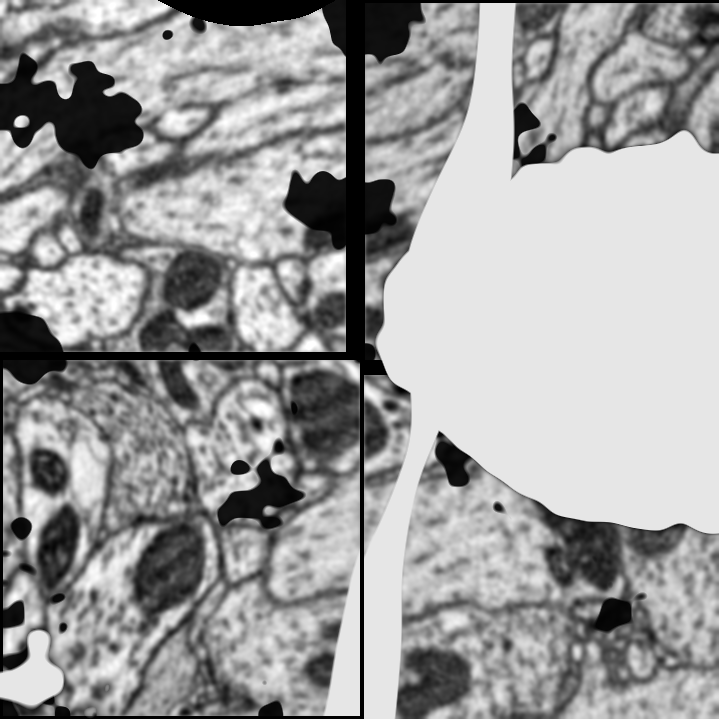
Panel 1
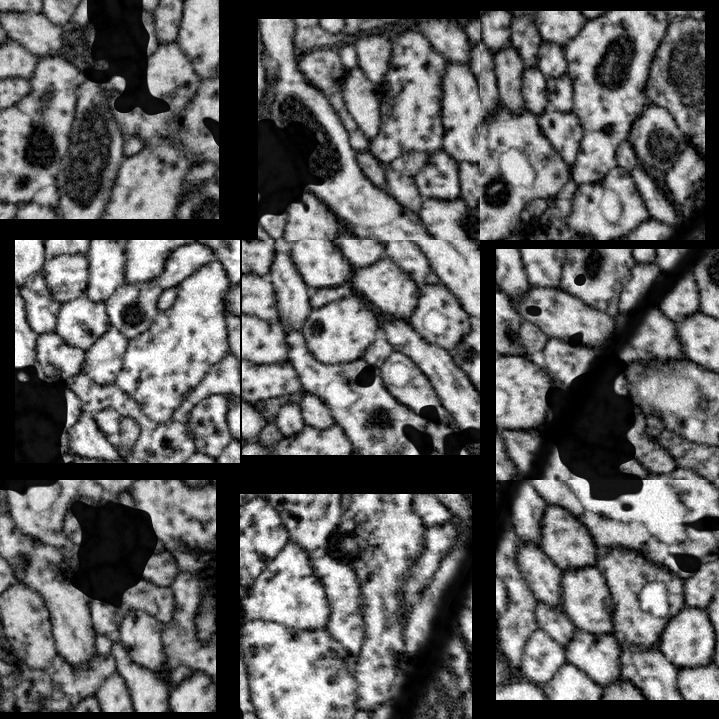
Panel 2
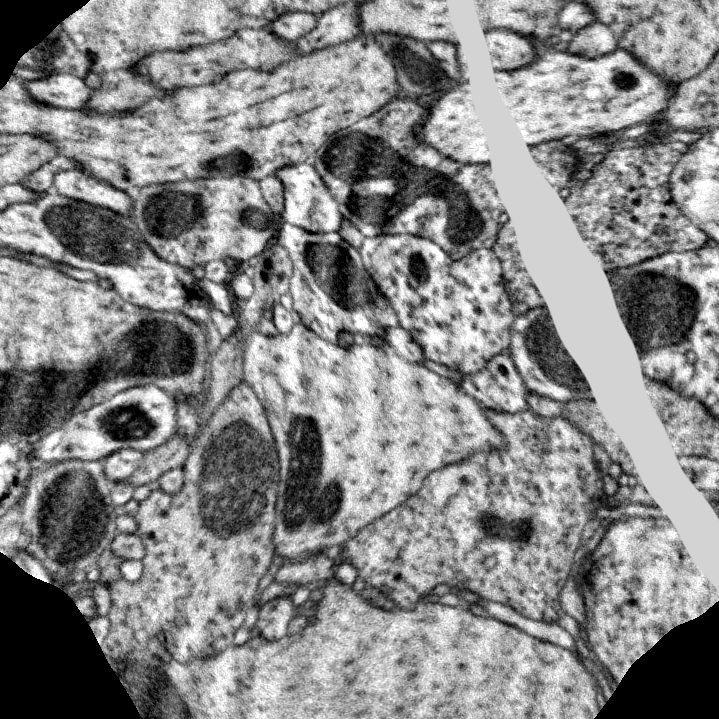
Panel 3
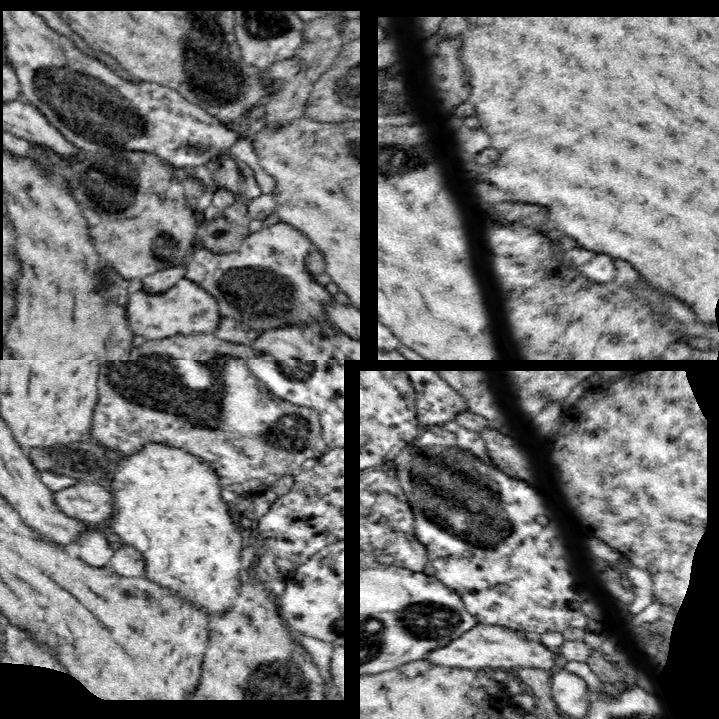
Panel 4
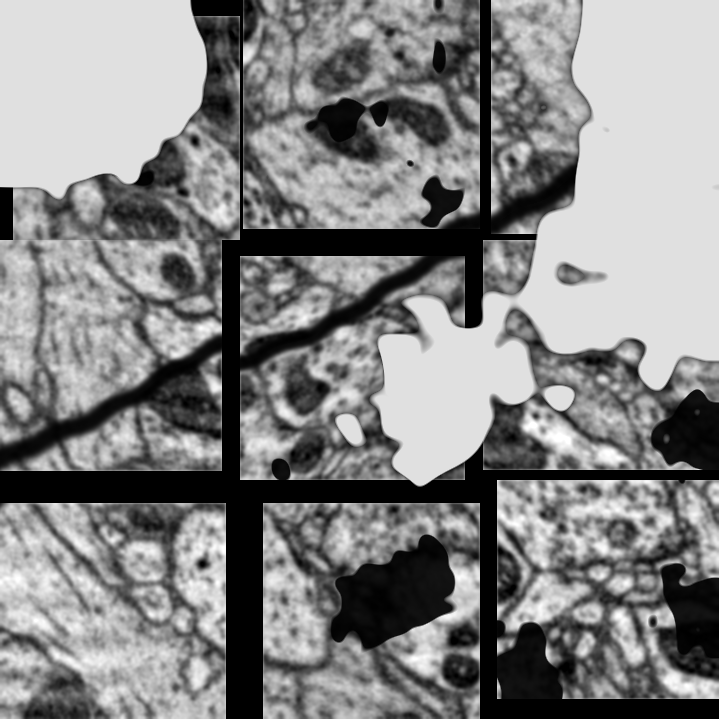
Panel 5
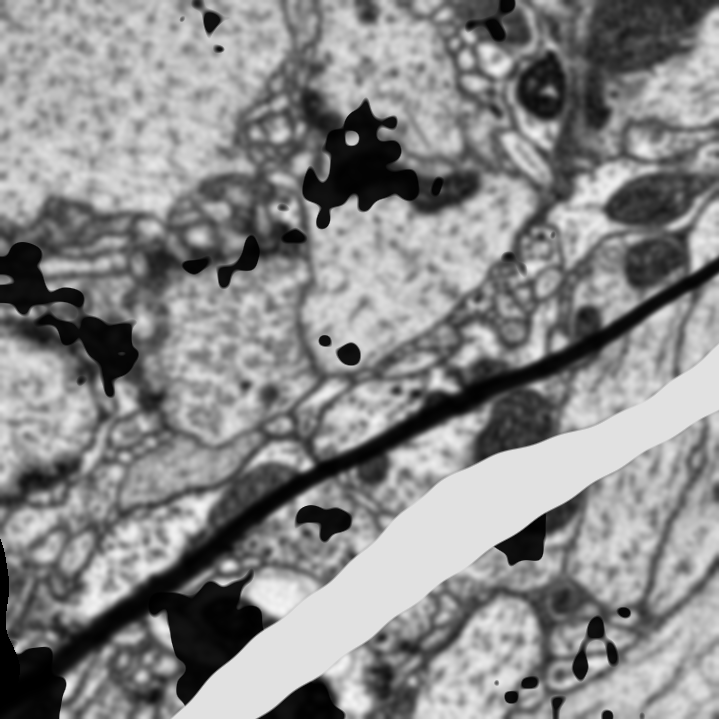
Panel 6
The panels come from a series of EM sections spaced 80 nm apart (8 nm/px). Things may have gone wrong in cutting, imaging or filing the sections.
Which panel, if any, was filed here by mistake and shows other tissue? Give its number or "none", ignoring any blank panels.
2

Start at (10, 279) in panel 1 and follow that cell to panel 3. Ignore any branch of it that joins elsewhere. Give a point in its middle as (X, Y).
(594, 40)

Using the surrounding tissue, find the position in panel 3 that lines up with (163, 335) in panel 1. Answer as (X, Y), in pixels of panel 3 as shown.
(426, 186)

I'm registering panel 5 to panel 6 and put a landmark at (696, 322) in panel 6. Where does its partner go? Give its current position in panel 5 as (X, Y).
(32, 272)

